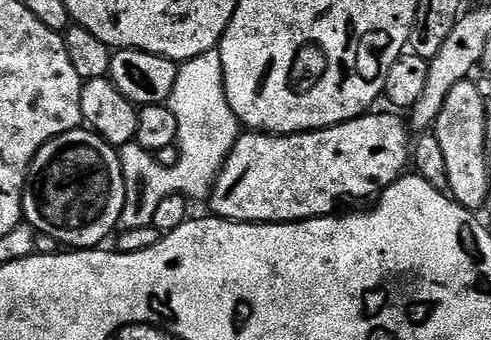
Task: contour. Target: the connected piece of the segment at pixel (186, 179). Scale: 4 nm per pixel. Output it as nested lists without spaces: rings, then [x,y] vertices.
[[[219,51],[198,54],[198,58],[183,61],[177,67],[174,90],[167,103],[174,118],[178,118],[180,157],[173,168],[158,164],[155,155],[135,142],[119,149],[122,178],[126,182],[126,202],[122,206],[119,227],[123,230],[151,228],[154,210],[158,202],[171,196],[186,196],[189,201],[207,201],[212,187],[234,146],[242,134],[240,119],[230,110],[230,102],[224,89],[224,71]]]

